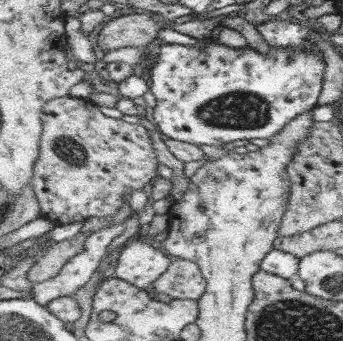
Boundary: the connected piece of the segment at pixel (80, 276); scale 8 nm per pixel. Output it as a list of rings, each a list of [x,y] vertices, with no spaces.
[[[125,219],[90,234],[84,243],[84,251],[74,255],[55,278],[33,284],[36,302],[48,307],[55,298],[74,296],[93,278],[96,268],[105,258],[104,254],[108,252],[108,246],[114,242],[114,238],[126,232],[126,224]]]

